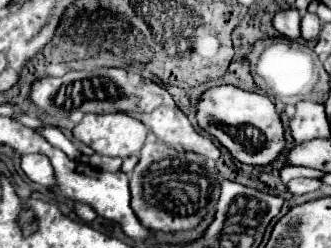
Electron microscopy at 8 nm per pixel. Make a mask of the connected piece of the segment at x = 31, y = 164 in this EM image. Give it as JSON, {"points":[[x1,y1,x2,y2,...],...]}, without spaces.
{"points":[[24,155,22,157,22,171,38,185,44,185,44,187,56,185,54,169,52,169,50,161,46,159,46,155]]}

